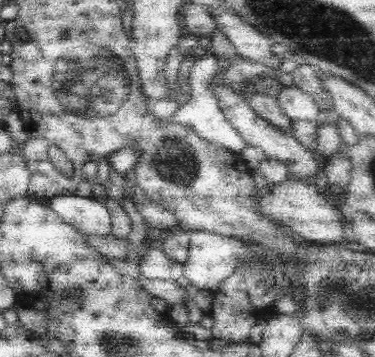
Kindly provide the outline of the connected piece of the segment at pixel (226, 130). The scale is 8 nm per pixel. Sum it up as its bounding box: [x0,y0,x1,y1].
[158,50,245,156]

